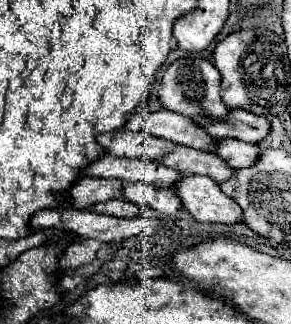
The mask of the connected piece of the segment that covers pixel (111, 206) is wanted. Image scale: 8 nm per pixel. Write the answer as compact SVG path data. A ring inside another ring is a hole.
M120 198L120 200L110 200L104 204L94 204L92 206L94 212L98 214L110 214L110 216L118 216L118 218L134 218L138 216L138 206Z

